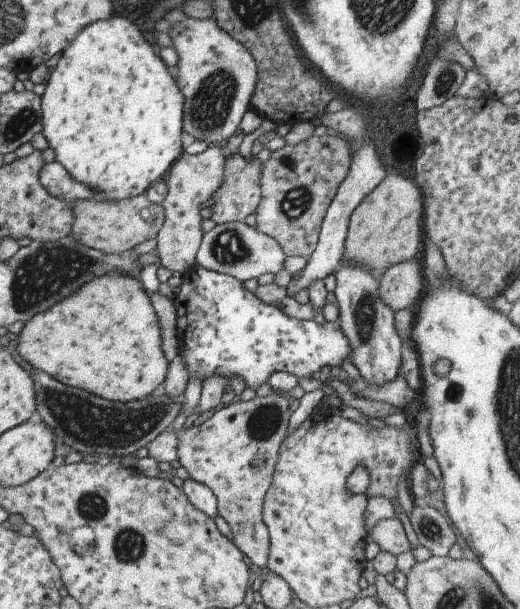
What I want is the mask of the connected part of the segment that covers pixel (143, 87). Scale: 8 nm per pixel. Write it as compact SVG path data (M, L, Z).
M113 16L109 20L99 20L93 22L89 26L85 26L75 40L63 50L57 66L53 68L47 86L42 94L41 102L41 134L47 138L49 148L52 148L55 154L55 162L59 162L73 180L89 186L95 192L97 198L103 200L127 200L127 198L135 198L146 194L147 190L163 179L171 170L173 163L184 153L183 149L183 108L185 108L185 97L181 94L175 78L169 74L165 62L161 62L161 58L157 56L155 48L151 42L147 42L143 38L143 32L127 18L123 16Z

